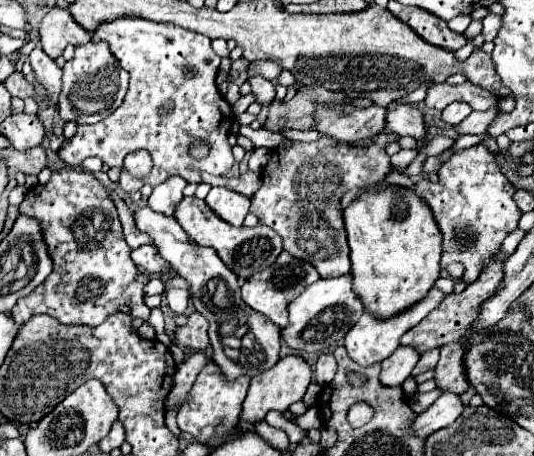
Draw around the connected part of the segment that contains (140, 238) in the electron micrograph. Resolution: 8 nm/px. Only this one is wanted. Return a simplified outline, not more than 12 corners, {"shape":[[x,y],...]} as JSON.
{"shape":[[107,190],[119,210],[125,240],[131,248],[153,244],[135,224],[133,212],[121,196]]}

